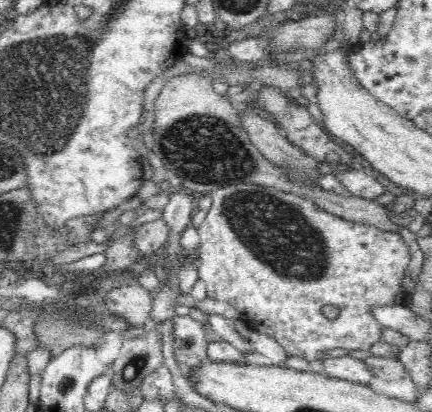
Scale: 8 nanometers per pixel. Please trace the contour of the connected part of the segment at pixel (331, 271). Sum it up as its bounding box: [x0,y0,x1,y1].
[198,183,411,362]

